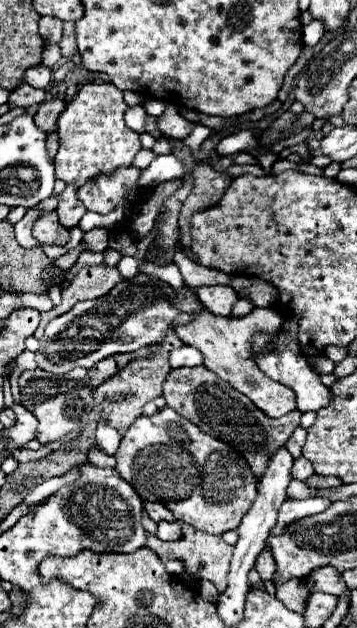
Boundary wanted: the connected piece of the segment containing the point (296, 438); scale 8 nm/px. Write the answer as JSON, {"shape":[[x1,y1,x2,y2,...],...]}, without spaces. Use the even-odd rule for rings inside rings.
{"shape":[[297,427,293,431,293,435,289,437,289,441,285,443,285,449,293,455,293,457,299,457,301,455,301,449,305,445,305,437,307,437,307,431,303,427]]}

